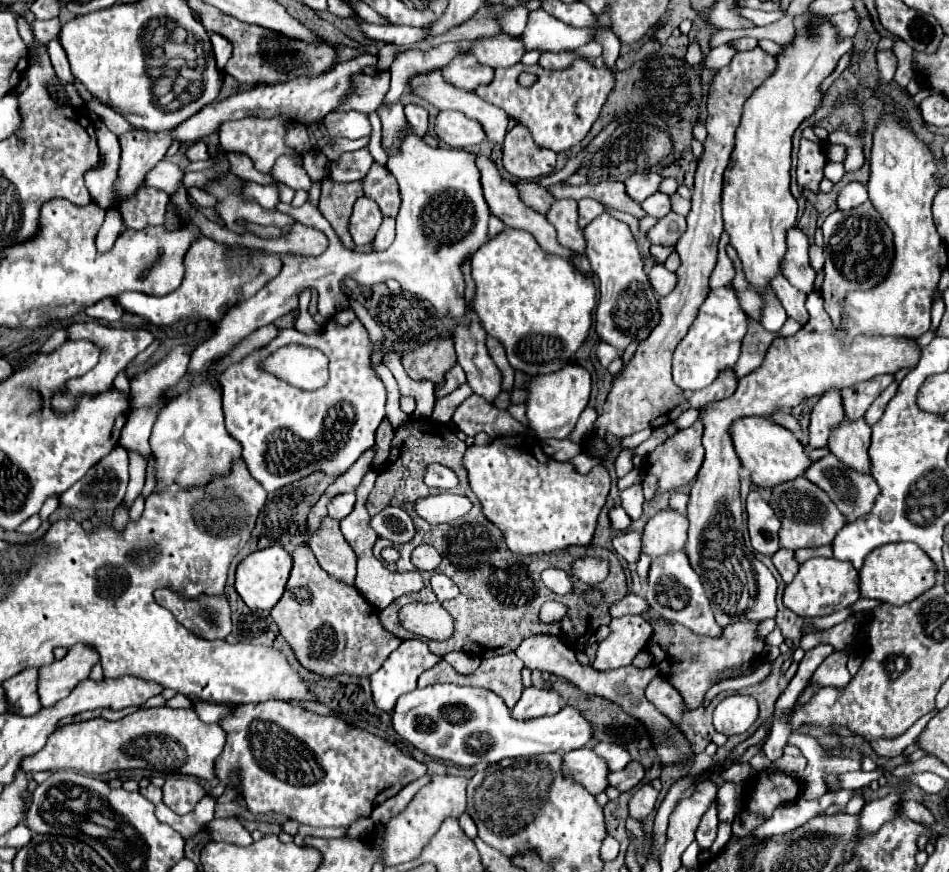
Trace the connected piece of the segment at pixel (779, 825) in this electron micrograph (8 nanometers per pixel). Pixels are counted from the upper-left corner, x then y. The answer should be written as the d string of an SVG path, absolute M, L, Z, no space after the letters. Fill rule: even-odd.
M864 788L857 790L840 790L837 793L825 793L819 799L795 799L789 805L781 805L765 825L761 825L754 832L756 837L767 837L775 833L789 833L791 829L797 829L801 823L807 823L811 817L823 813L829 805L841 805L845 807L854 793L863 794Z

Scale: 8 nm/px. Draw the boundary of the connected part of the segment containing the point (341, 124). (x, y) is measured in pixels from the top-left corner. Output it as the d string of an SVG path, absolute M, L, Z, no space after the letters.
M349 111L349 113L330 113L323 120L331 137L359 139L371 133L367 113Z

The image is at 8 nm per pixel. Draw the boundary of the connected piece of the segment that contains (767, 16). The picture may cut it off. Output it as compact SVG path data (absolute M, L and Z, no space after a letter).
M739 9L739 13L747 19L751 19L755 25L769 25L775 23L777 19L783 17L784 11L775 11L775 13L765 13L765 11L753 11L753 9Z

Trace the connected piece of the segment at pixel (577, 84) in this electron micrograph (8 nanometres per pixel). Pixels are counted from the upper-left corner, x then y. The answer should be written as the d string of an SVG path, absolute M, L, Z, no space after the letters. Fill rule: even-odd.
M577 59L569 69L541 69L539 63L517 63L507 69L495 69L493 81L489 85L477 87L475 93L491 105L501 107L507 113L507 117L515 119L519 125L525 125L537 145L561 153L585 139L591 125L597 121L601 107L605 105L605 97L609 97L613 89L613 81L615 73L611 69L597 69L585 59ZM521 71L535 73L537 83L527 89L521 87L517 83Z

